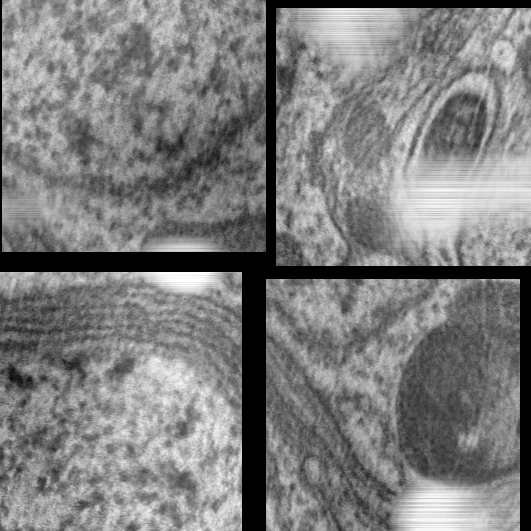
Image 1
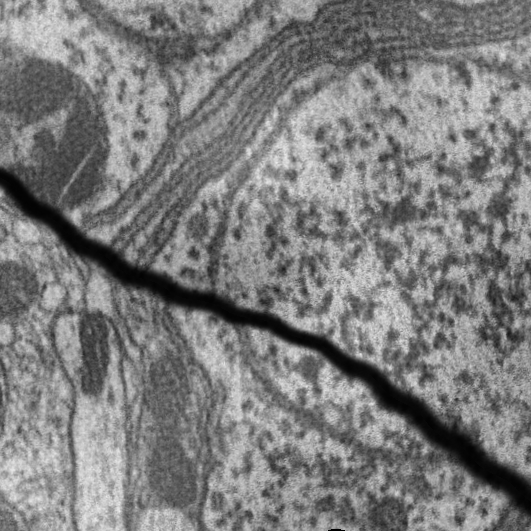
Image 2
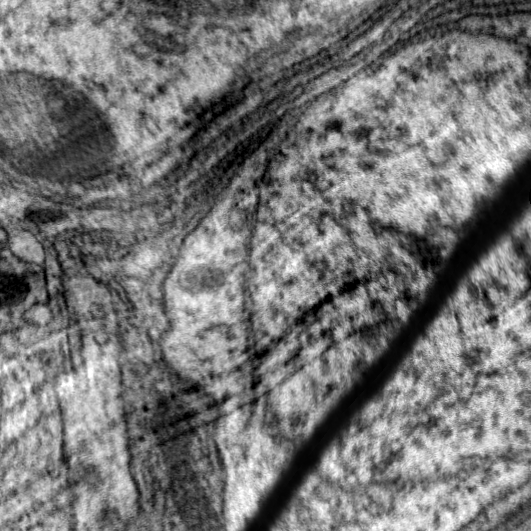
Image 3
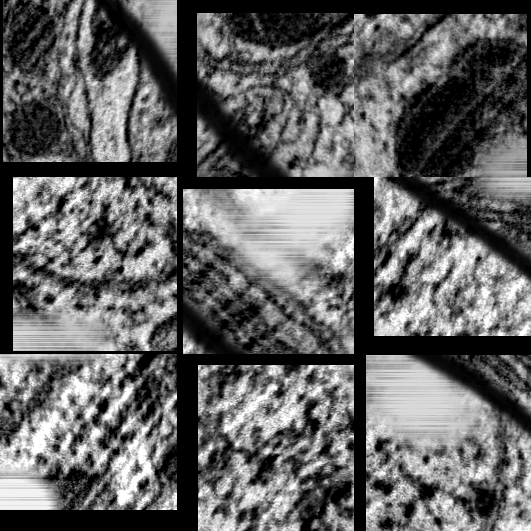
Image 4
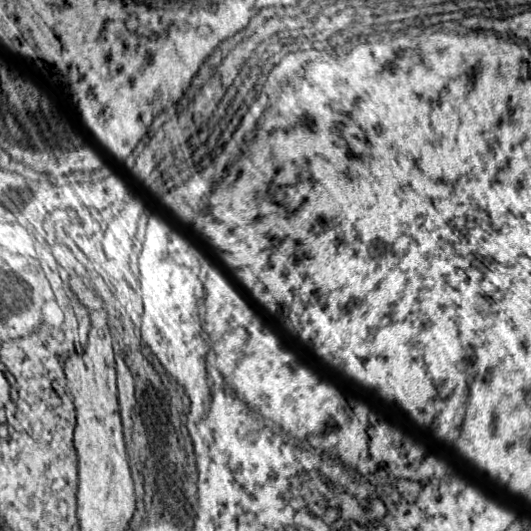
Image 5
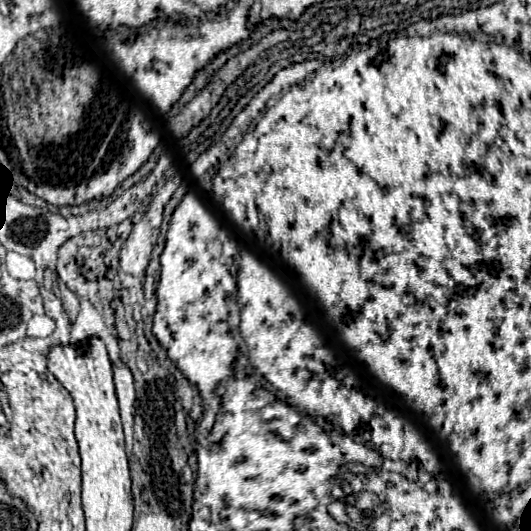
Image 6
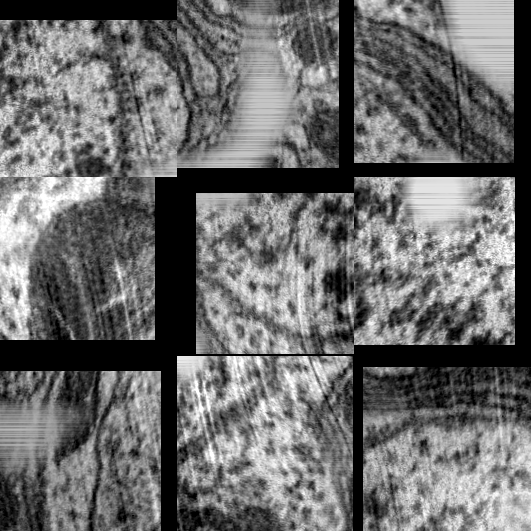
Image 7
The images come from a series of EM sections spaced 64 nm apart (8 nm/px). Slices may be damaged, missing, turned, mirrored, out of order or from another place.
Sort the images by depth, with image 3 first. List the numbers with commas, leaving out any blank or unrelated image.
3, 5, 6, 2, 7, 4, 1

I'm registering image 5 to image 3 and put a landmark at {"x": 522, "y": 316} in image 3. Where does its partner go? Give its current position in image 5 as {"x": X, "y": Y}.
{"x": 523, "y": 308}

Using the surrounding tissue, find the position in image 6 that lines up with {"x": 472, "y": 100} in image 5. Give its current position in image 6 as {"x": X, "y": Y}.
{"x": 444, "y": 87}

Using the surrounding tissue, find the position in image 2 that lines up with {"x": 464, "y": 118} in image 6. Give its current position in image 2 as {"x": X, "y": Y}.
{"x": 475, "y": 125}

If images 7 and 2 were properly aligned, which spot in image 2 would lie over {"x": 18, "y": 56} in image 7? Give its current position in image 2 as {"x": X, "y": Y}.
{"x": 318, "y": 233}

